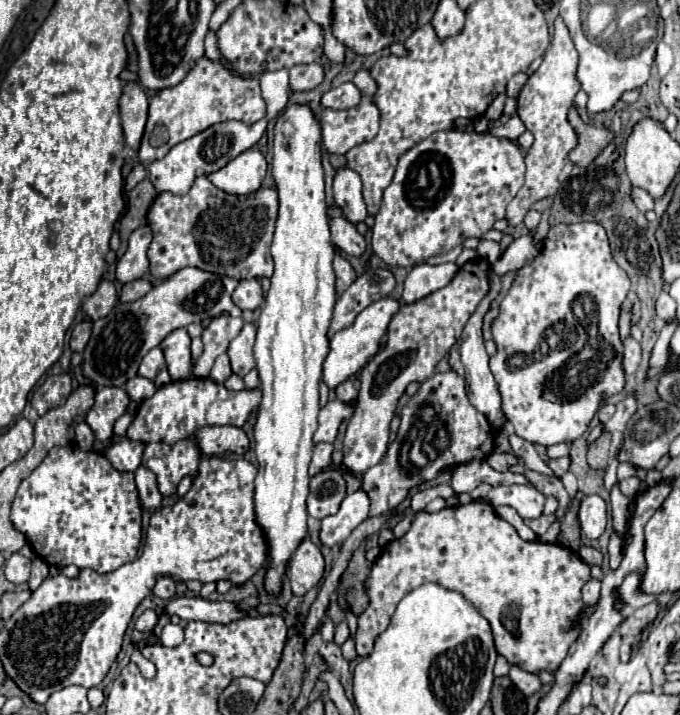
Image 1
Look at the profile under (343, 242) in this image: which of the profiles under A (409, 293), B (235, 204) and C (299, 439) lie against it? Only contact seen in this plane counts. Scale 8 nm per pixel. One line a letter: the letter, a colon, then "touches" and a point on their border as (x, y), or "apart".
A: apart
B: apart
C: touches (329, 228)

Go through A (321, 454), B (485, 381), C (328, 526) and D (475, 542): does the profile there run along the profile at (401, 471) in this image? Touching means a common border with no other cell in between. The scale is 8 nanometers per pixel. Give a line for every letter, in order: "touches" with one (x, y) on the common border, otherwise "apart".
A: apart
B: touches (471, 403)
C: touches (369, 499)
D: apart

